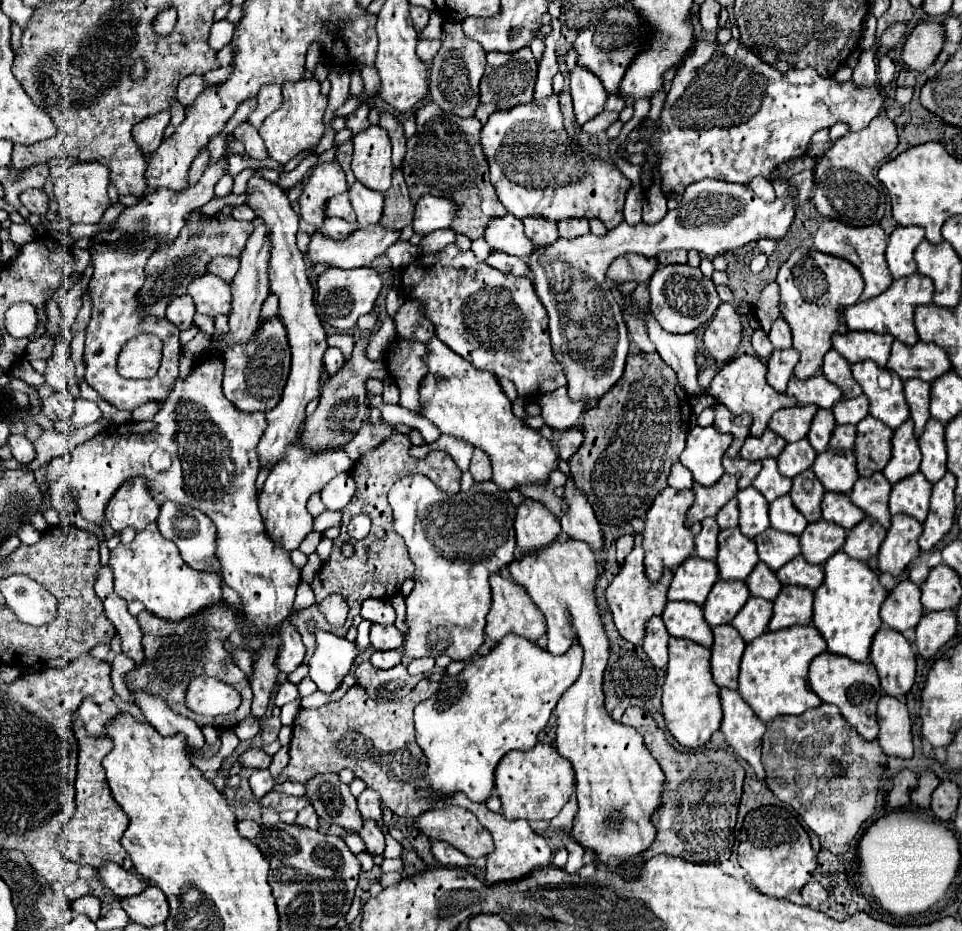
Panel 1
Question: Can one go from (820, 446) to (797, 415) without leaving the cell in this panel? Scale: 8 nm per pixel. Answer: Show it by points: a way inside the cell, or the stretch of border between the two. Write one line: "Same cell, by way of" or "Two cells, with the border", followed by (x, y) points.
Two cells, with the border (807, 437), (808, 432), (810, 431), (812, 420), (814, 419), (814, 416), (816, 415), (816, 412), (819, 409)

